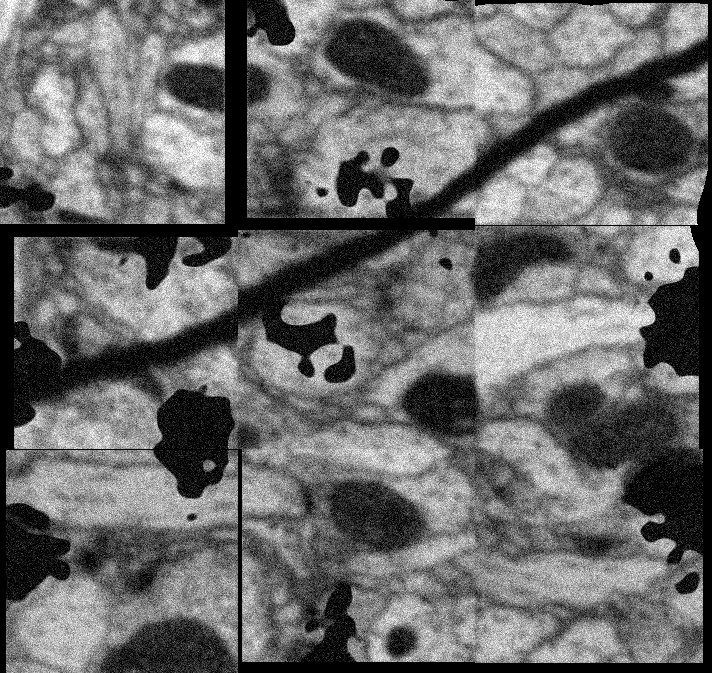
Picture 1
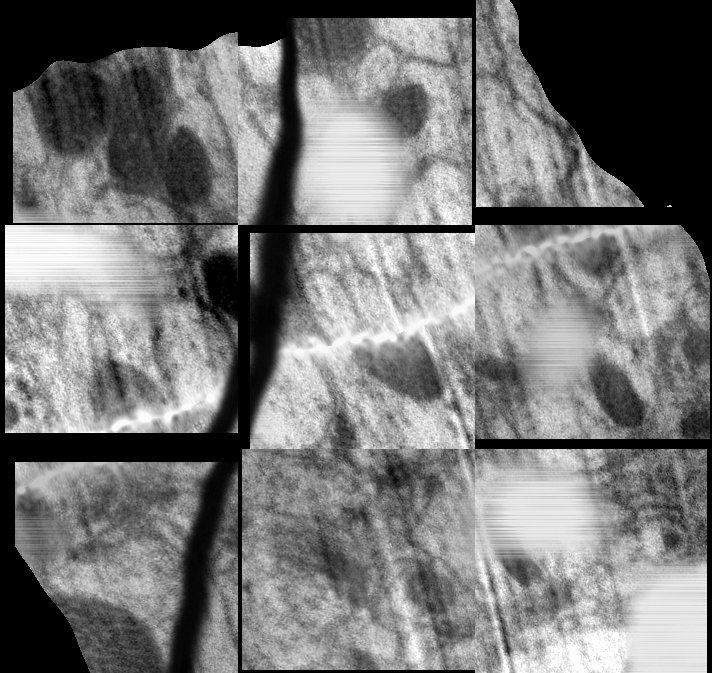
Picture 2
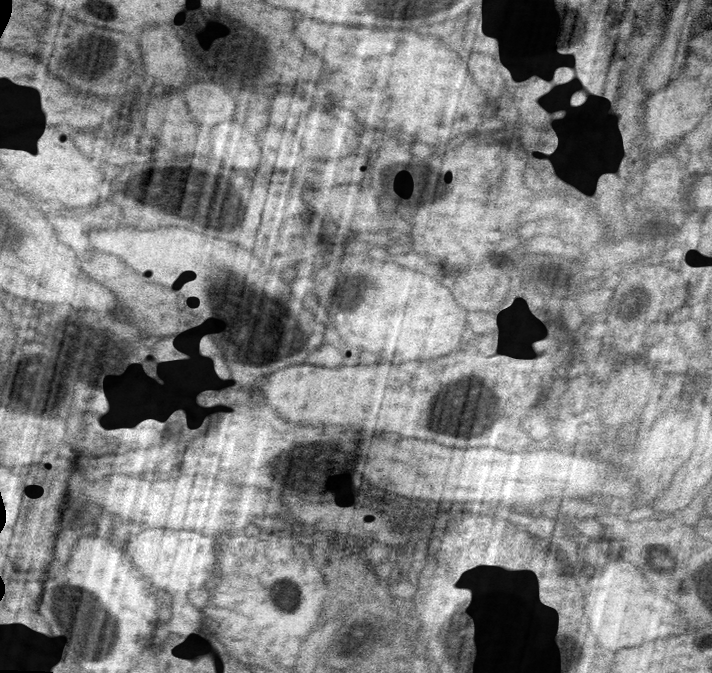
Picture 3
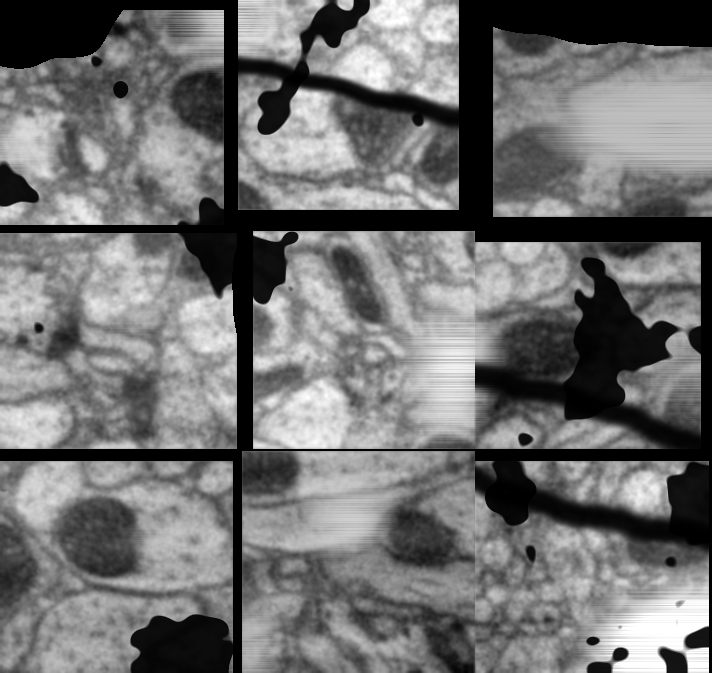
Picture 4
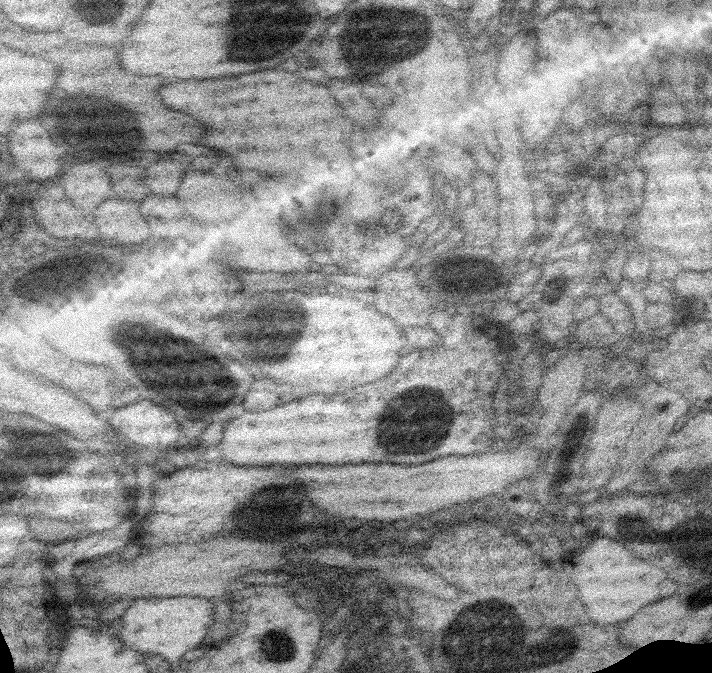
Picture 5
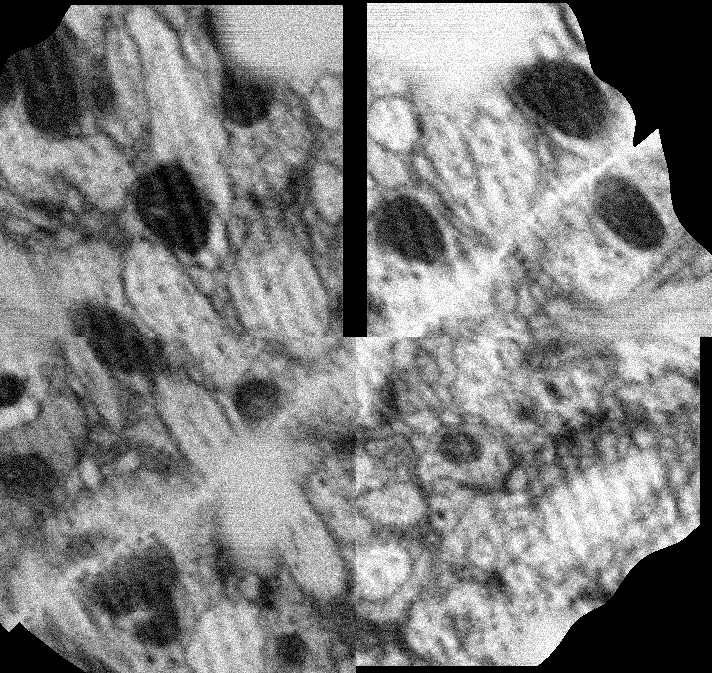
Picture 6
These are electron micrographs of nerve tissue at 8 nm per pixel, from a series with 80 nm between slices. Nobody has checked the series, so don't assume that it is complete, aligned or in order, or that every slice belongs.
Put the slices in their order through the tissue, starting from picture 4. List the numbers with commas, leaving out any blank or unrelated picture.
4, 5, 3, 6, 1, 2

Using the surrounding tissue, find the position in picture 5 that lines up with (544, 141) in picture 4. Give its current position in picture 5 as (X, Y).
(92, 112)

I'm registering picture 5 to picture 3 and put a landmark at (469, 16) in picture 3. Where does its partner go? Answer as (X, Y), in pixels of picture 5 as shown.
(319, 45)

